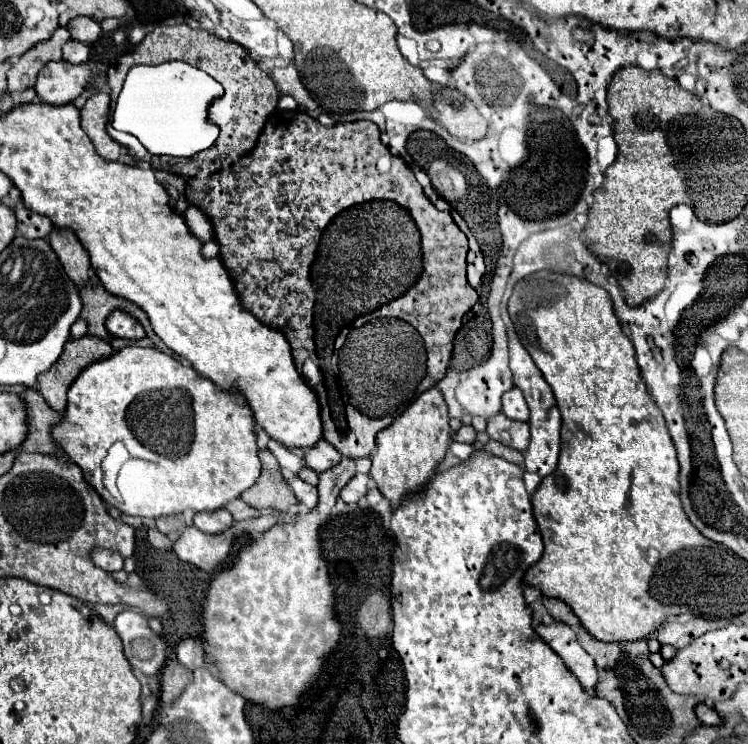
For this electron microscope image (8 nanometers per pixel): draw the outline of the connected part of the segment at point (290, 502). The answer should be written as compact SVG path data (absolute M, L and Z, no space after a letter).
M258 451L260 461L262 461L262 473L258 477L258 481L246 489L240 499L244 503L248 503L254 509L276 509L282 513L296 513L298 511L298 501L294 497L294 493L288 489L278 461L274 459L274 455L270 451Z

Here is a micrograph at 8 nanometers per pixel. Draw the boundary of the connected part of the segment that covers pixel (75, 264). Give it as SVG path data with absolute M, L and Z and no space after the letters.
M54 229L52 235L50 235L50 247L58 255L66 275L78 287L86 287L90 263L88 263L86 249L80 245L76 235L72 231L68 231L68 229Z

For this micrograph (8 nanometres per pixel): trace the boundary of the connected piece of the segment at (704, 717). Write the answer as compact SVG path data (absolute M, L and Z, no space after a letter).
M698 703L698 705L696 705L696 717L698 717L700 723L704 723L704 725L720 725L720 723L722 723L722 719L718 717L718 713L716 713L712 707L704 705L704 703Z

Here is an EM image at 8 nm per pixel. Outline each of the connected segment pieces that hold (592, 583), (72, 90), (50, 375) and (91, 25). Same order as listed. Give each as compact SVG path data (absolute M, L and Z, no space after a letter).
M538 271L522 281L516 283L514 293L508 301L508 313L510 319L516 327L516 333L542 371L544 379L554 391L556 405L562 415L562 449L560 449L560 461L554 471L558 477L544 477L538 489L532 495L532 505L534 505L534 519L538 523L538 529L542 533L544 541L544 555L534 563L526 575L524 575L524 585L540 589L544 597L554 597L562 599L568 603L572 613L580 619L582 627L596 637L598 641L636 641L642 637L652 635L660 623L668 615L678 615L680 613L680 553L684 551L702 551L704 547L710 547L710 539L702 537L700 531L688 521L682 503L680 503L680 485L678 485L678 459L676 459L676 449L670 439L670 433L666 429L662 411L656 407L652 401L650 407L650 395L646 391L646 385L640 379L640 369L636 363L634 347L630 339L622 333L622 327L614 315L612 309L612 299L606 289L586 281L584 277L574 277L574 275L564 275L564 273L554 273L554 271Z
M64 59L50 61L38 73L38 81L34 85L38 99L50 105L66 105L80 97L80 93L90 87L96 79L106 77L108 67L96 61L84 61L72 65Z
M84 335L80 339L70 337L66 351L62 351L62 359L58 359L58 363L50 367L50 371L38 375L38 391L52 409L62 413L66 409L66 391L70 389L74 377L86 365L108 355L112 355L112 347L106 339L94 335Z
M74 17L70 23L68 23L68 29L70 29L70 35L72 39L80 41L80 43L94 43L98 39L98 35L102 33L100 29L100 23L90 19L90 17Z

